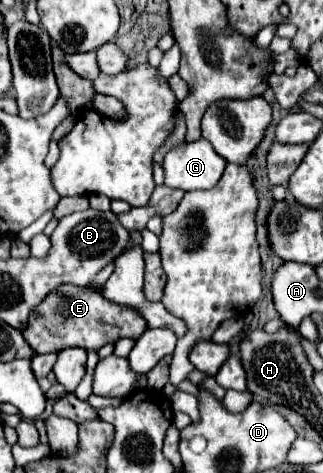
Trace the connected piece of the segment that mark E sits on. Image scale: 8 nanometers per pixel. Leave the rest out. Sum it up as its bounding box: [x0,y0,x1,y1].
[22,284,146,354]

